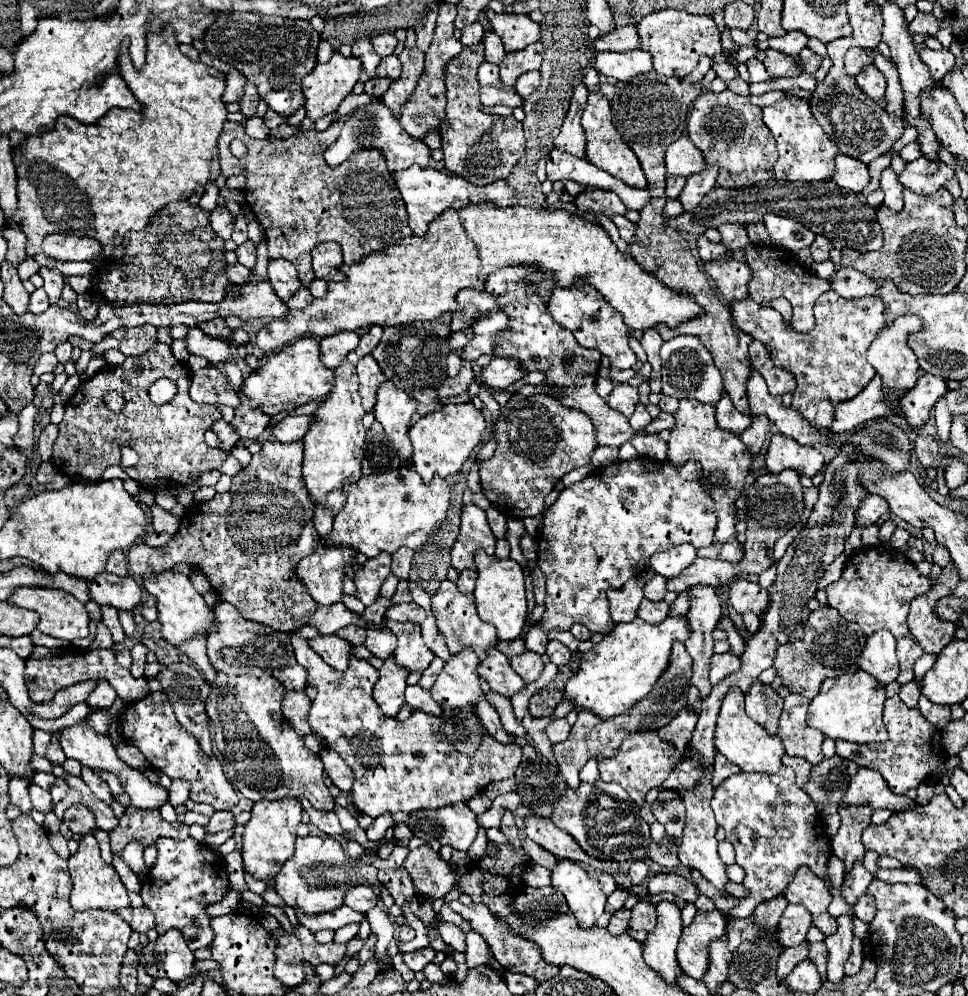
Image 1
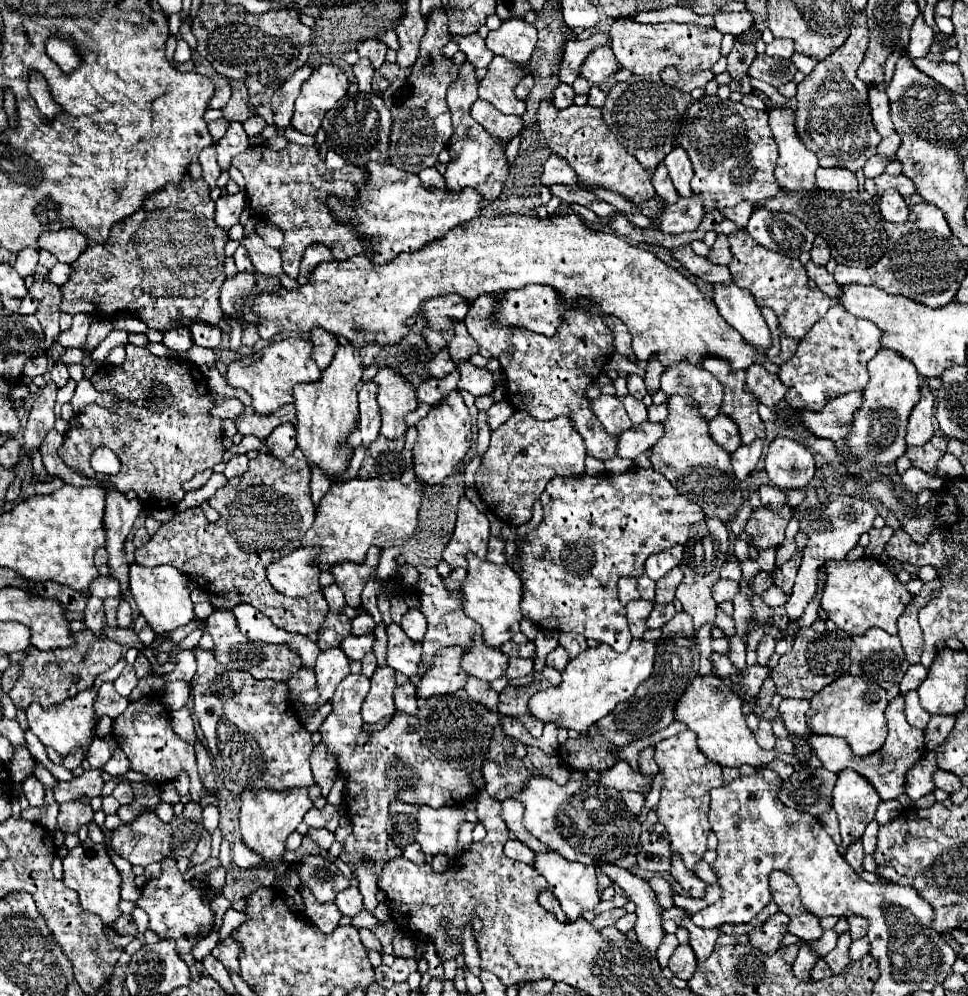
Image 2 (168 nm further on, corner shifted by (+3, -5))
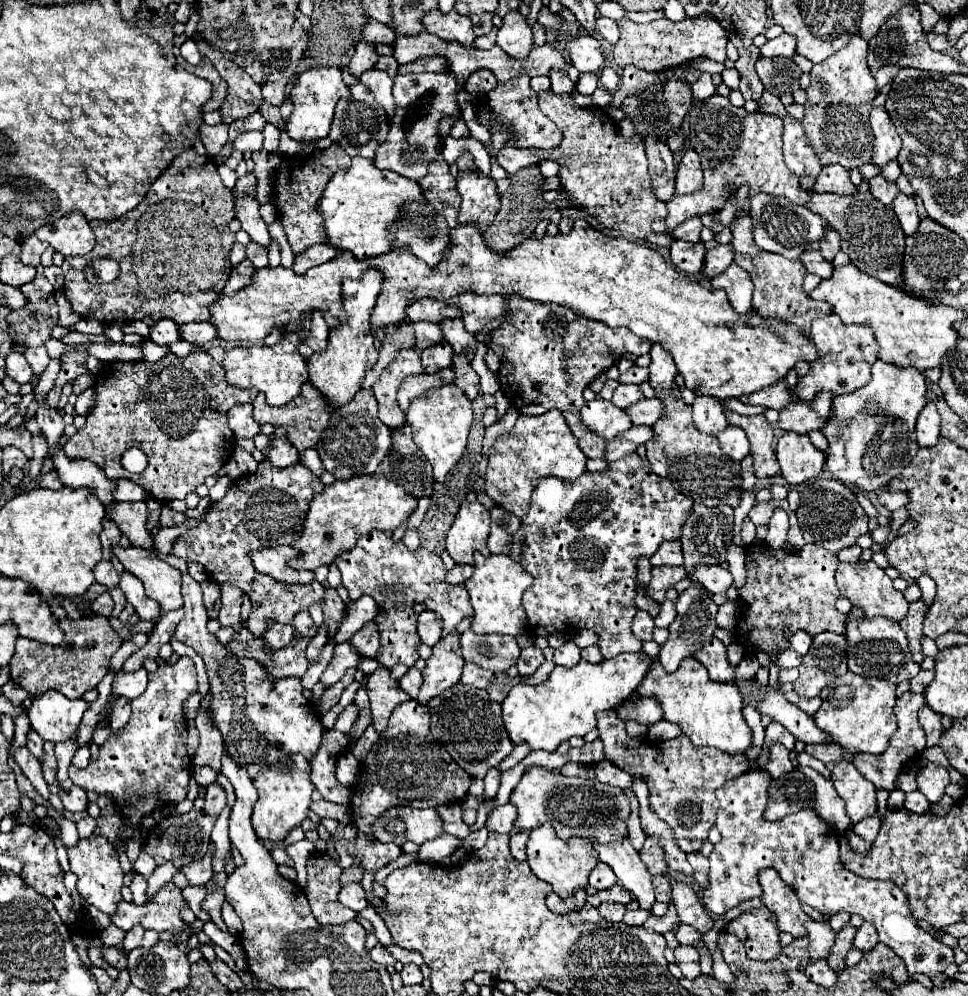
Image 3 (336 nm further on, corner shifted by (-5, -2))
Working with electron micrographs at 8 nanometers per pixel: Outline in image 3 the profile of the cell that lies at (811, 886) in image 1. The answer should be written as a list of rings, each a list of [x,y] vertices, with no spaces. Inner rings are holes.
[[[763,870],[763,874],[759,874],[759,882],[763,886],[761,900],[775,912],[779,930],[789,932],[791,936],[807,936],[805,922],[809,920],[809,914],[803,912],[797,894],[781,880],[777,870]]]

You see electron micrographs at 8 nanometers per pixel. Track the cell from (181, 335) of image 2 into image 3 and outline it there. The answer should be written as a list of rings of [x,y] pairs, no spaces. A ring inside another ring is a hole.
[[[161,320],[151,328],[151,336],[149,340],[157,342],[157,344],[173,344],[177,340],[181,340],[181,332],[179,332],[179,324],[171,322],[171,320]]]

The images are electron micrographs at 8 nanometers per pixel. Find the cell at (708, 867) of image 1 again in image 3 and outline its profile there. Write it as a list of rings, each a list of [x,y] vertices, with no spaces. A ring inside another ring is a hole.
[[[607,710],[607,712],[599,712],[597,714],[597,730],[599,730],[599,738],[603,740],[607,760],[613,762],[615,766],[627,770],[629,774],[641,776],[647,782],[651,810],[657,814],[657,818],[661,818],[663,822],[667,822],[673,828],[673,834],[675,834],[677,844],[681,846],[681,850],[687,852],[687,854],[699,852],[699,848],[707,840],[709,830],[715,826],[715,816],[717,816],[717,810],[719,810],[719,800],[715,798],[715,790],[719,786],[723,786],[727,780],[747,772],[747,768],[749,768],[747,756],[745,754],[719,754],[719,750],[693,746],[691,740],[685,734],[681,734],[681,736],[677,736],[673,740],[657,742],[657,744],[637,742],[637,740],[627,736],[625,722],[617,718],[615,710]]]

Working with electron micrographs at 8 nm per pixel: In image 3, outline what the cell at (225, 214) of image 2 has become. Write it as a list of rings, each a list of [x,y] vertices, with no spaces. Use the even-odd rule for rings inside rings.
[[[247,172],[245,176],[241,176],[233,188],[233,198],[239,200],[243,196],[255,196],[255,186],[257,186],[257,180],[255,180],[255,174],[253,172]]]

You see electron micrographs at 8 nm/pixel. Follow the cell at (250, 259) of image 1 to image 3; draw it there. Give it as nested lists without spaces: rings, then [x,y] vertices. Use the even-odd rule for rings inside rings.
[[[249,242],[249,246],[247,246],[247,260],[251,260],[251,264],[253,264],[255,270],[261,270],[269,262],[267,260],[267,250],[263,250],[261,246],[255,246],[253,242]]]

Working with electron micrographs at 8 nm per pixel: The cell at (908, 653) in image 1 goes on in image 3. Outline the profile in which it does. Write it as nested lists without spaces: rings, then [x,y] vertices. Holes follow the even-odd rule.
[[[921,670],[915,678],[911,678],[911,692],[919,694],[925,692],[925,688],[929,686],[929,682],[935,678],[935,670]]]

